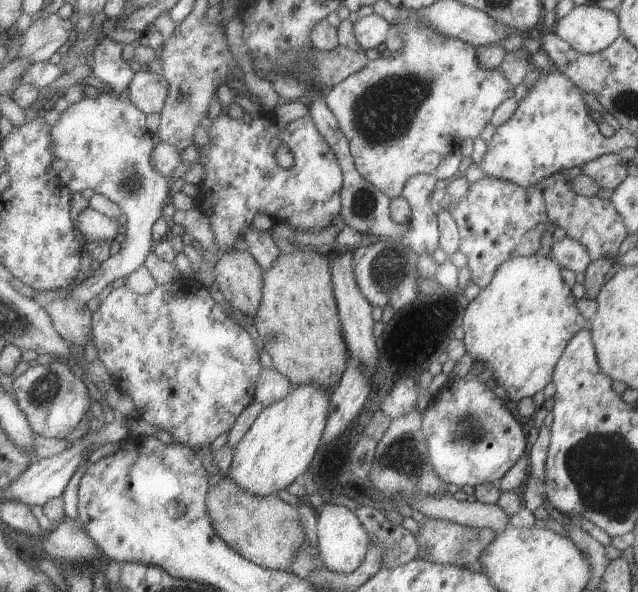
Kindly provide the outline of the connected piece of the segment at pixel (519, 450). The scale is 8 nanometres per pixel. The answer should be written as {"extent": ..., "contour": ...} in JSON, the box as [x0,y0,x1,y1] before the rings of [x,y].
{"extent":[421,372,528,487],"contour":[[[468,372],[456,381],[448,378],[429,403],[428,411],[421,418],[426,459],[445,483],[460,487],[496,483],[528,449],[527,436],[516,418],[492,393],[492,385],[478,382],[476,375]]]}

